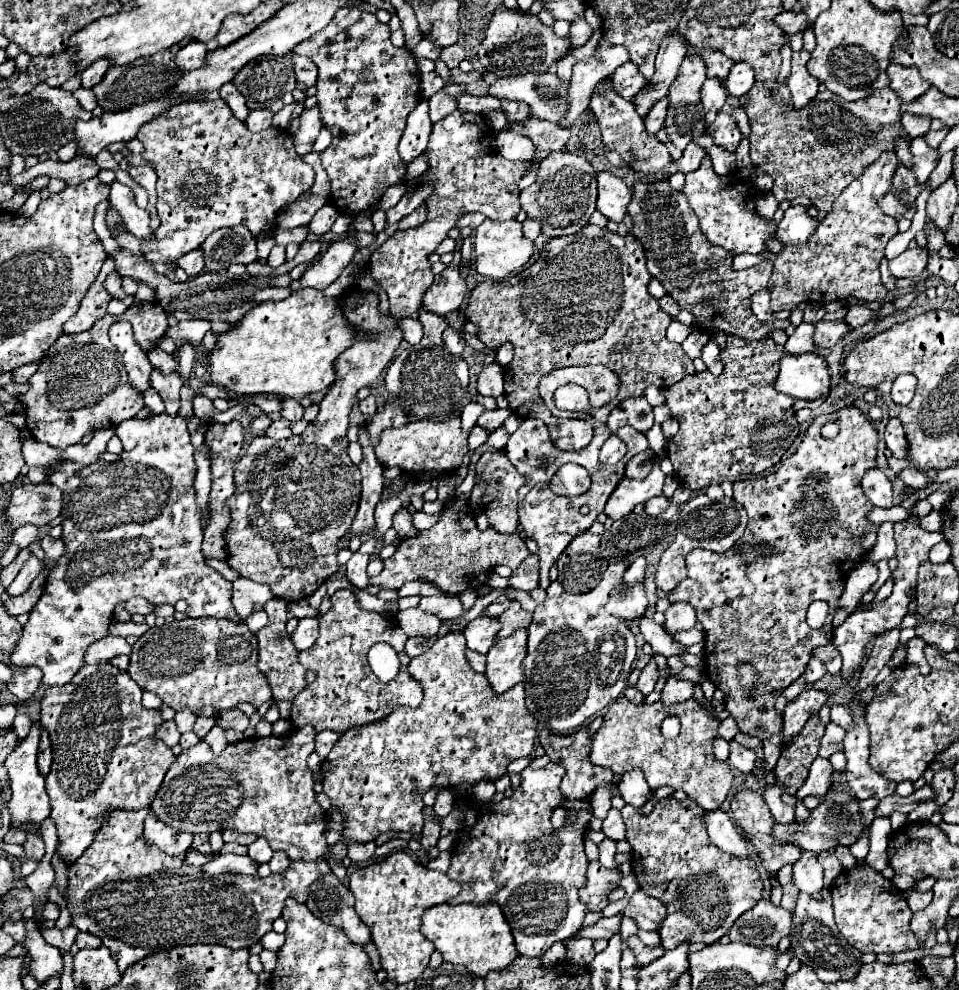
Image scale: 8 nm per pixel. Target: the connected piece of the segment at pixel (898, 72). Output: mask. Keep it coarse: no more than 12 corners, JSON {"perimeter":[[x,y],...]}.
{"perimeter":[[890,65],[890,89],[912,103],[932,85],[916,67]]}

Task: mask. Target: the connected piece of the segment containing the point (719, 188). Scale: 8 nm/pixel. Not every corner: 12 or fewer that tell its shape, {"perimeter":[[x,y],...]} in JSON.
{"perimeter":[[706,155],[682,189],[710,243],[760,253],[776,231],[756,189]]}

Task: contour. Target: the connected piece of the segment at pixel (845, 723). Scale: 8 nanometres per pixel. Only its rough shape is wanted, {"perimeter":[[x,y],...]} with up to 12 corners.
{"perimeter":[[832,707],[832,721],[846,731],[852,717],[844,707]]}

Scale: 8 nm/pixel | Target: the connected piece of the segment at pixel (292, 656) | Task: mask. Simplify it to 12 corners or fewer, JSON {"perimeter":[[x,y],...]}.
{"perimeter":[[264,603],[258,669],[274,701],[292,701],[308,669],[286,631],[288,605]]}

